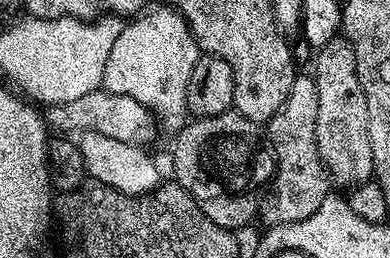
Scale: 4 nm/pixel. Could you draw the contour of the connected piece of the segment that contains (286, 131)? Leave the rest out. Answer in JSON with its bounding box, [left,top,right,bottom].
[262,74,327,228]

